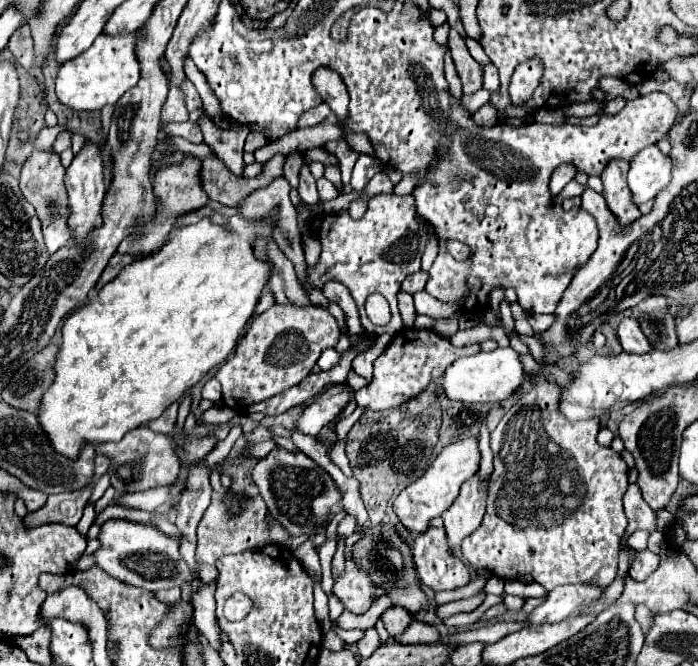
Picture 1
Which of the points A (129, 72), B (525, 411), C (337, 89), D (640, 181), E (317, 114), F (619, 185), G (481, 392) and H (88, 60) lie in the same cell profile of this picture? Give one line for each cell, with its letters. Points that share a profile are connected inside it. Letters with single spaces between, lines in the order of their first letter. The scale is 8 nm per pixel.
A H
B
C
D
E
F
G

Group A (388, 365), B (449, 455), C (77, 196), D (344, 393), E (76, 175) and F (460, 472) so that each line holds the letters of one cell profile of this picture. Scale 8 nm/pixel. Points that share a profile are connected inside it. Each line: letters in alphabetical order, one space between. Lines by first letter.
A
B F
C E
D

